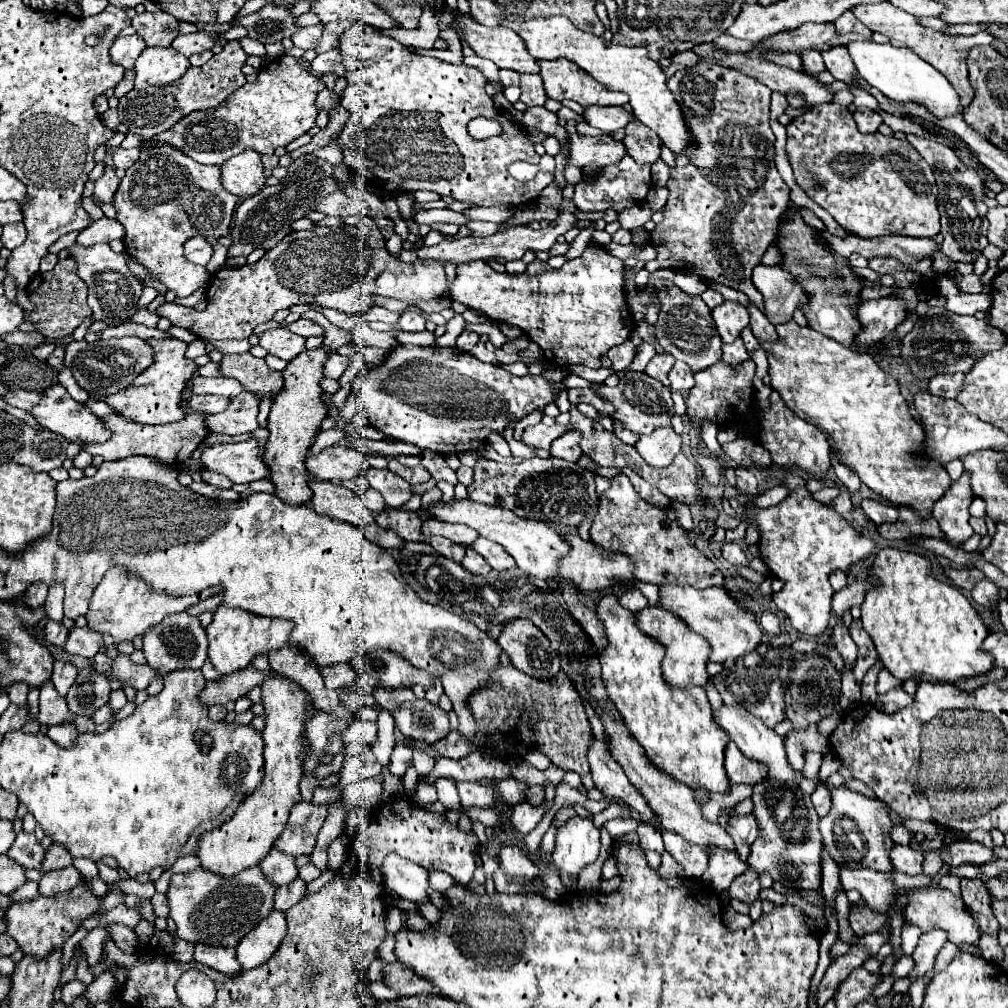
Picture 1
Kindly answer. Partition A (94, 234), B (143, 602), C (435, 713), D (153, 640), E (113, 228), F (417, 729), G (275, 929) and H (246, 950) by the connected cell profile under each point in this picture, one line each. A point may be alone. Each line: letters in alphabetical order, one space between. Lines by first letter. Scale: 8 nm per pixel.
A E
B
C F
D
G H

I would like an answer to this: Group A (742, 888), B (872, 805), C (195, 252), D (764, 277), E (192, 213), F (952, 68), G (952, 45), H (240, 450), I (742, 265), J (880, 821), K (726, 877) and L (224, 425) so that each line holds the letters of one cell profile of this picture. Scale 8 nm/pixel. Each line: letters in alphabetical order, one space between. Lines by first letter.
A
B J
C
D
E
F G
H
I
K
L

